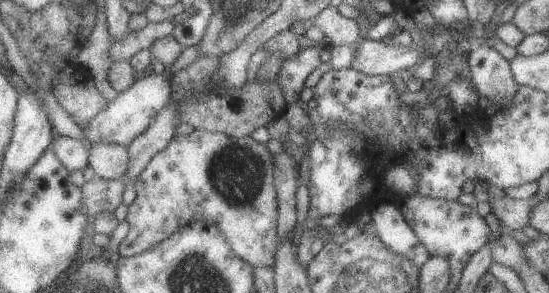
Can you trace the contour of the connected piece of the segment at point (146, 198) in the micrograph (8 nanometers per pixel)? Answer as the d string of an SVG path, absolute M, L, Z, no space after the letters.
M196 129L189 135L177 135L174 140L154 157L150 166L137 180L139 195L130 205L127 218L130 231L122 241L119 252L122 257L134 257L172 238L181 228L194 220L210 220L222 228L229 237L234 252L255 267L277 267L277 254L281 246L281 204L276 184L275 154L267 143L260 143L252 135L238 138L226 133L215 133L206 129Z

